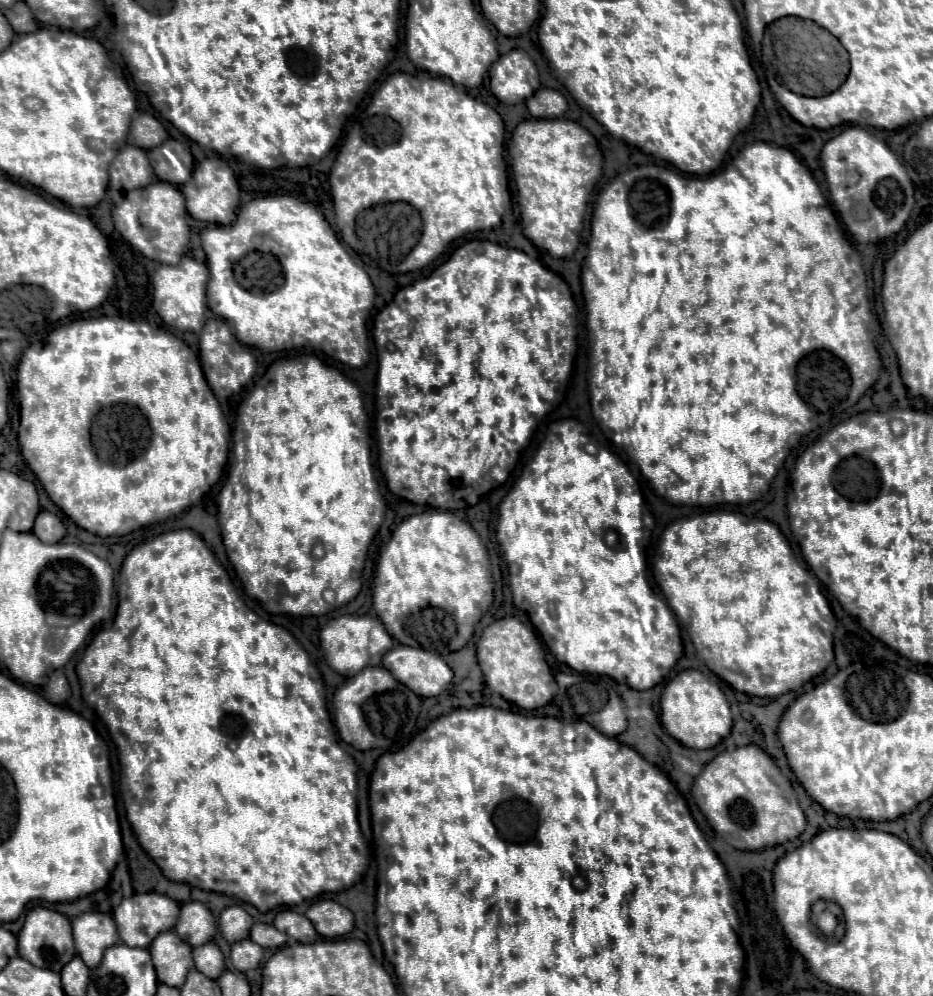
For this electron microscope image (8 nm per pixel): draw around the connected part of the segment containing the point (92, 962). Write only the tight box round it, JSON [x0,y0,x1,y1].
[72,912,120,968]

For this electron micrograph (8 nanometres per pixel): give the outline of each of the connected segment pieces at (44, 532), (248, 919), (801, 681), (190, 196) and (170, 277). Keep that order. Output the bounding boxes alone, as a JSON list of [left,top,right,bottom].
[[32,510,66,544],[220,906,252,944],[654,512,836,698],[180,158,240,224],[154,256,208,332]]

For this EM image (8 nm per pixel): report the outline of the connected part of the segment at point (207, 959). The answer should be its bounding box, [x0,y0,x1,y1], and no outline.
[192,942,224,980]

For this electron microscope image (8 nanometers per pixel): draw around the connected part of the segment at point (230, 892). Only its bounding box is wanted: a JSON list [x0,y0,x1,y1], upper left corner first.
[77,528,370,912]

